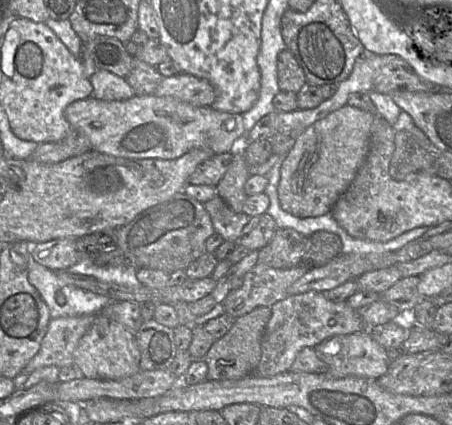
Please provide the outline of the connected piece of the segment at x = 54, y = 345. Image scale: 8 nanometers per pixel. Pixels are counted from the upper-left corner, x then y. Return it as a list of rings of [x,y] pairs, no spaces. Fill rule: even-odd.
[[[95,315],[51,318],[39,351],[27,363],[23,373],[30,374],[37,368],[50,365],[71,366],[75,349],[94,318]]]

